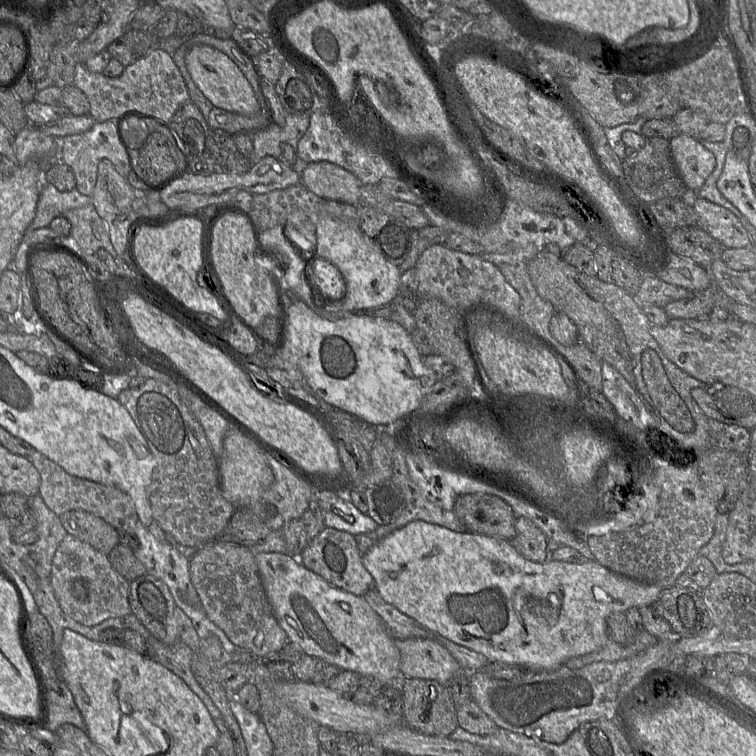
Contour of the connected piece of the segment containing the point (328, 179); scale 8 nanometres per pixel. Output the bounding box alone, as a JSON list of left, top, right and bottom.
[301,161,362,204]

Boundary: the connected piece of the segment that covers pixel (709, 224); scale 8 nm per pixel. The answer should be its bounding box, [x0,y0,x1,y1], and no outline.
[693,197,752,248]

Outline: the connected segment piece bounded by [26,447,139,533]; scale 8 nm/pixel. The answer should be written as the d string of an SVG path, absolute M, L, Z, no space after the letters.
M33 447L31 454L26 458L40 474L38 494L56 515L59 516L71 510L84 510L100 517L117 531L135 533L139 518L132 499L126 493L110 485L72 476Z

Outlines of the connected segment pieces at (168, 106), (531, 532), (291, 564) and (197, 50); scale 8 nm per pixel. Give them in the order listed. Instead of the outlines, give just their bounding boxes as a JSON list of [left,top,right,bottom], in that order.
[[73,46,189,122],[510,517,553,562],[255,553,405,691],[185,45,261,119]]

